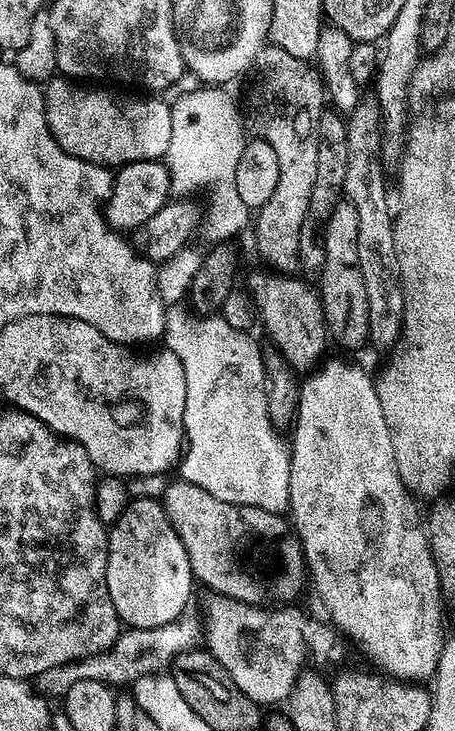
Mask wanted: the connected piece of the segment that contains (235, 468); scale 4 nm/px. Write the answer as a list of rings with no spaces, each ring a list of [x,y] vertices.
[[[172,306],[167,309],[162,337],[163,343],[168,343],[165,344],[167,351],[178,354],[182,370],[186,370],[186,447],[178,464],[179,475],[194,486],[202,486],[206,494],[222,498],[222,502],[245,504],[267,512],[287,513],[290,498],[290,452],[285,441],[284,444],[280,441],[281,433],[270,422],[266,363],[260,357],[249,333],[234,330],[234,326],[230,326],[230,322],[226,322],[219,314],[203,316],[193,314],[185,308]]]

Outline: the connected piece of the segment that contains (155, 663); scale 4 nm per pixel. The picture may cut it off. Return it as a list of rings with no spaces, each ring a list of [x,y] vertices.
[[[189,602],[174,618],[174,622],[166,622],[166,626],[157,628],[128,628],[121,631],[120,637],[105,652],[94,654],[85,660],[75,660],[73,664],[50,666],[50,670],[42,670],[34,678],[35,691],[45,698],[64,697],[74,686],[74,682],[97,680],[109,686],[124,684],[130,686],[138,678],[163,673],[176,657],[184,652],[191,652],[202,640],[202,616],[196,613],[195,603]]]

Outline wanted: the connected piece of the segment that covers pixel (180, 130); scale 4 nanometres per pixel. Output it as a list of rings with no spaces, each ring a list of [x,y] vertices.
[[[196,86],[193,92],[188,92],[185,96],[180,96],[175,101],[171,101],[170,107],[172,109],[172,129],[170,130],[170,146],[168,147],[168,154],[166,157],[166,163],[168,165],[168,175],[172,178],[173,189],[179,190],[179,188],[204,188],[207,184],[217,184],[220,188],[226,188],[226,190],[232,188],[234,182],[234,174],[236,173],[236,167],[238,166],[238,158],[242,158],[242,150],[246,143],[246,135],[244,136],[244,128],[246,132],[246,124],[242,119],[242,112],[236,109],[236,104],[232,101],[232,96],[220,86]]]

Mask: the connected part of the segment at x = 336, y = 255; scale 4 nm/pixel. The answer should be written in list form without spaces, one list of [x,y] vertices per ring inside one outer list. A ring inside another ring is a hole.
[[[347,198],[333,203],[324,228],[324,266],[319,269],[318,295],[324,307],[324,322],[333,341],[344,348],[356,348],[368,340],[368,303],[362,270],[358,266],[358,210]]]

